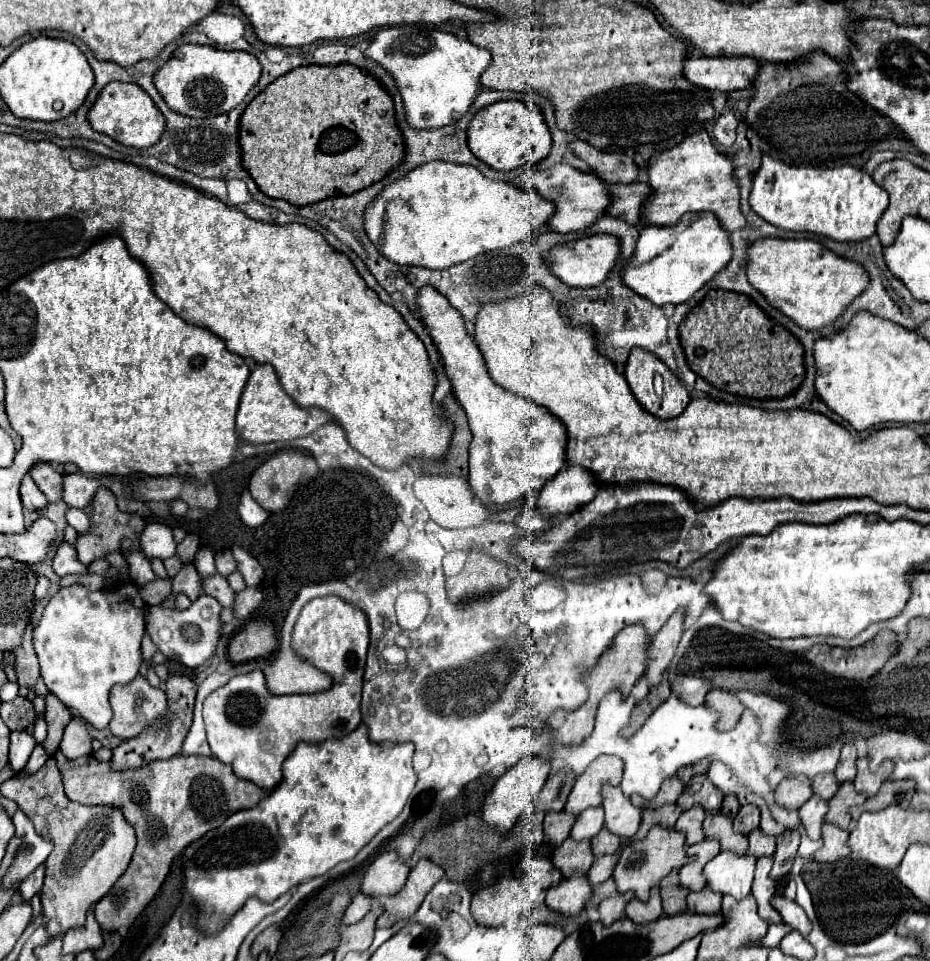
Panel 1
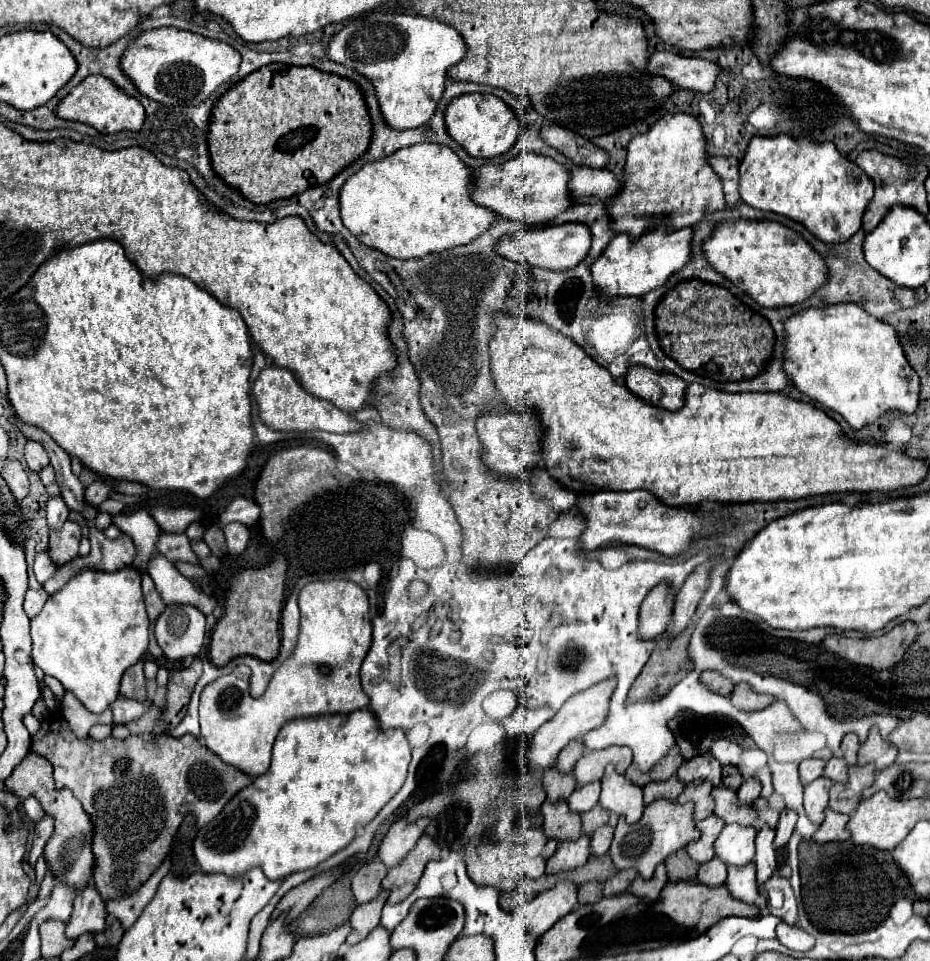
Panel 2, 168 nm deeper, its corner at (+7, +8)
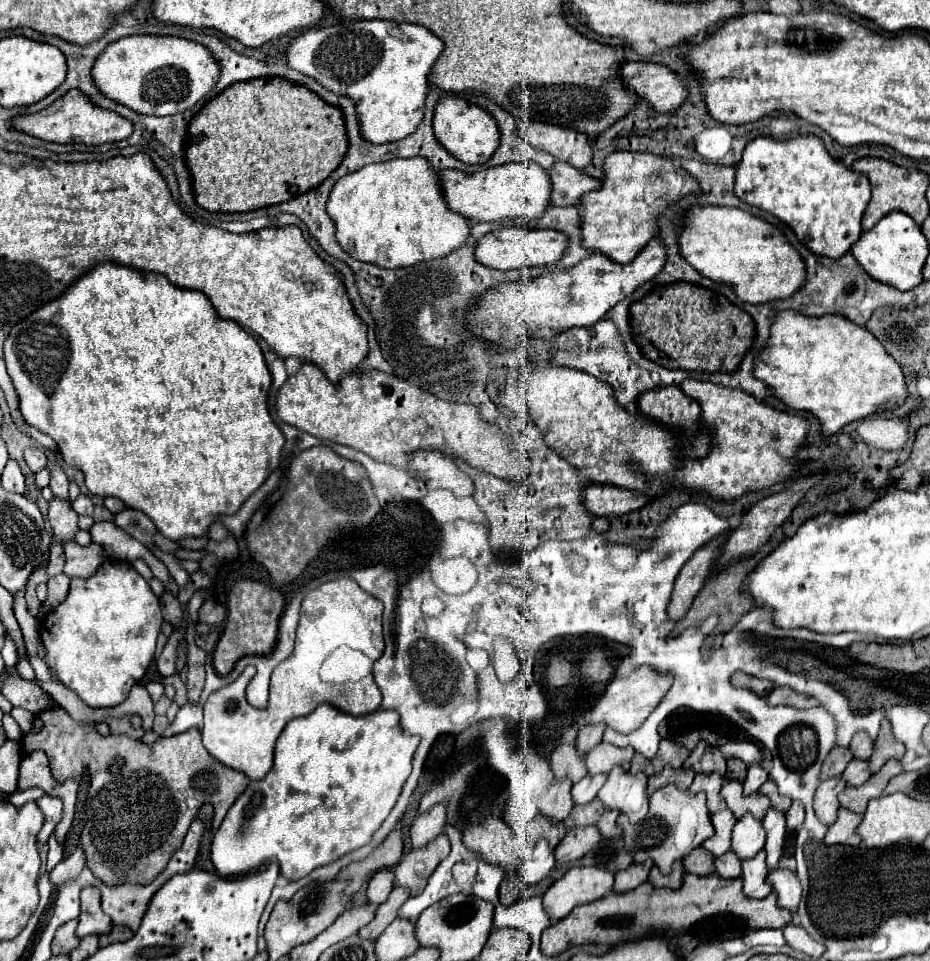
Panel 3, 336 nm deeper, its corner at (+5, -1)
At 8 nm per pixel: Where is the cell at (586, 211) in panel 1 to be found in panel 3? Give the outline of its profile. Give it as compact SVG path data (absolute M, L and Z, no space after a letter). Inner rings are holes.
M514 162L464 174L460 170L442 170L438 174L440 190L452 212L468 220L496 222L504 218L524 216L528 220L540 218L550 206L550 180L548 172L534 162Z

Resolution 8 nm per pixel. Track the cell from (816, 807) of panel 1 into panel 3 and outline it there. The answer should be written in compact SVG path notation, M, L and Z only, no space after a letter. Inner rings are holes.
M842 776L836 778L828 778L824 782L820 782L818 790L816 790L816 814L824 824L832 824L836 822L836 814L840 808L838 802L838 794L846 788Z

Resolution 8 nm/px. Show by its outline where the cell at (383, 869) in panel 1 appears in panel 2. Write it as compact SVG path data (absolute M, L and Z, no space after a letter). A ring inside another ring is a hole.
M420 819L416 823L406 823L406 821L396 821L386 837L382 839L380 847L378 847L378 859L392 869L394 865L398 865L400 861L404 861L404 857L412 851L412 847L416 845L416 841L422 837L424 827L428 825L428 819Z

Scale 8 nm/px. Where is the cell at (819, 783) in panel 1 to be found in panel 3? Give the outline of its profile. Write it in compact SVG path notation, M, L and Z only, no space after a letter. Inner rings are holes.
M856 758L848 764L848 768L842 774L842 778L848 782L848 786L860 786L870 776L872 776L872 772L868 768L868 760L856 760Z

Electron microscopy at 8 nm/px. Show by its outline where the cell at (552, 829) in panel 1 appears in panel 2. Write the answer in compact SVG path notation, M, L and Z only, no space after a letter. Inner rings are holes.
M548 769L544 777L544 791L548 801L568 801L570 793L574 793L576 781L570 775L560 775L556 769Z

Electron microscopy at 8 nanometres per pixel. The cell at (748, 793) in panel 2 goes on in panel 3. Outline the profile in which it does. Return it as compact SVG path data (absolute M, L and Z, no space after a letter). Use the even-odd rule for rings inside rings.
M752 762L748 766L748 774L744 778L744 794L754 794L768 780L768 770L760 762Z

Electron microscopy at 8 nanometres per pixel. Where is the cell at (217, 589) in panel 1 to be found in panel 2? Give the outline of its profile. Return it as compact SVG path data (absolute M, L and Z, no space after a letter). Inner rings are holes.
M162 531L160 535L160 541L158 541L158 551L172 563L192 563L192 565L200 565L200 559L194 555L192 547L190 547L190 541L186 537L186 533L178 533L178 535L172 535L172 533L166 533Z

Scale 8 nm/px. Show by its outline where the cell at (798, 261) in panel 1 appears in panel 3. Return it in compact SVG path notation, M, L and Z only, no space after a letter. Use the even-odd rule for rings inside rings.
M692 206L678 224L680 254L702 276L728 284L734 294L750 304L792 296L804 286L806 270L800 254L770 222L728 206Z

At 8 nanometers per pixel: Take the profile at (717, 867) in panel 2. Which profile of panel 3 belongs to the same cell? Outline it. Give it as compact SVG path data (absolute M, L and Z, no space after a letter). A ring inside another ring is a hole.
M728 850L720 858L716 858L716 874L720 874L722 878L738 878L740 866L742 866L742 862L740 862L740 858L736 858L736 852L732 852L732 850Z

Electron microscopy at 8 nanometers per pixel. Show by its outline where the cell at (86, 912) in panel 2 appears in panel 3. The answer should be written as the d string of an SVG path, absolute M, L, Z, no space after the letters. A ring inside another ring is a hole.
M88 886L82 890L82 912L76 928L76 936L84 938L88 934L110 934L112 920L100 908L100 890Z

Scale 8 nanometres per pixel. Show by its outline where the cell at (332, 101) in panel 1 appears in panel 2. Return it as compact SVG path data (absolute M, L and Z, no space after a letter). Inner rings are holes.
M282 63L266 65L226 91L214 105L208 133L214 171L254 203L292 199L310 187L328 183L342 169L358 161L368 151L370 141L372 119L366 109L364 93L354 81L314 67Z

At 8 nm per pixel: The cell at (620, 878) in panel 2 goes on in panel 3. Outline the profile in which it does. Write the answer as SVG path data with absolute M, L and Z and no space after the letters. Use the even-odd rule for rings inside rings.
M648 860L644 864L632 864L626 870L618 870L616 880L614 880L614 892L628 892L628 890L640 886L642 882L648 880L650 868L652 868L652 860Z

